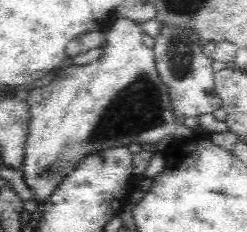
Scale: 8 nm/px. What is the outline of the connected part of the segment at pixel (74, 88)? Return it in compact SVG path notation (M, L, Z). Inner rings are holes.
M113 17L105 33L107 43L99 61L61 69L49 87L27 93L31 121L21 171L37 205L47 201L79 161L91 153L131 143L159 143L167 135L173 135L183 149L187 141L197 137L177 119L173 97L157 73L155 51L143 43L143 23Z

